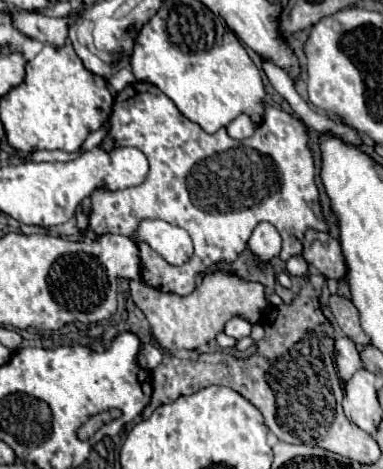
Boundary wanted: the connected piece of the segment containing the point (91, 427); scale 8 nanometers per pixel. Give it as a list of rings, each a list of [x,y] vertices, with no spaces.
[[[104,413],[104,415],[96,415],[96,417],[92,417],[86,425],[82,425],[80,427],[80,431],[78,431],[78,437],[80,439],[90,439],[102,425],[106,425],[108,421],[112,421],[114,417],[112,417],[112,413]]]

